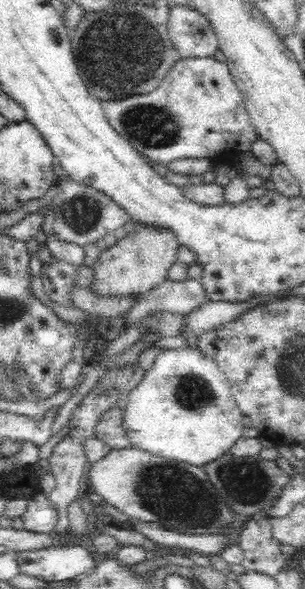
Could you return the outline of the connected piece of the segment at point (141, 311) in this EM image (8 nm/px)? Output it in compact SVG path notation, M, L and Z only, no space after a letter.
M188 278L184 281L163 281L134 304L126 313L126 326L141 323L151 314L166 311L182 315L209 302L200 281Z

